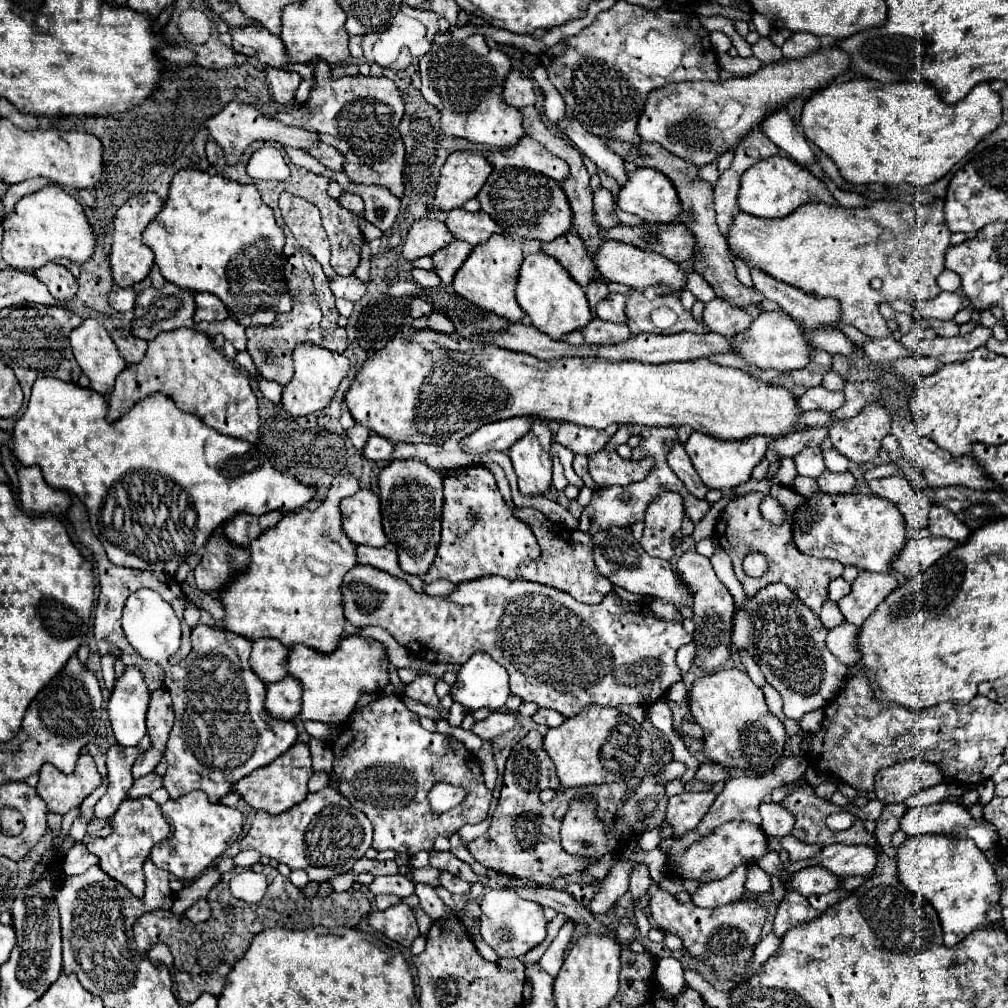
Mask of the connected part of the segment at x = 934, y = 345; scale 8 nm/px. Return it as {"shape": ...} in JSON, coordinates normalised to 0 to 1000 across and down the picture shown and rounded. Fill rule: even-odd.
{"shape":[[[908,322],[902,332],[896,332],[896,344],[902,344],[904,352],[918,352],[924,356],[934,356],[936,360],[957,356],[963,348],[977,342],[983,334],[983,326],[967,324],[957,334],[943,334],[936,336],[930,334],[922,324]]]}

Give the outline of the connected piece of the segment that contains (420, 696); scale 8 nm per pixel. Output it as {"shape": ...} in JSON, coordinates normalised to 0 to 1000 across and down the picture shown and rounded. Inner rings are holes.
{"shape":[[[427,670],[414,672],[410,677],[402,682],[402,688],[409,693],[422,699],[433,702],[438,712],[443,713],[445,706],[437,699],[437,693],[432,688],[432,678],[434,673]]]}

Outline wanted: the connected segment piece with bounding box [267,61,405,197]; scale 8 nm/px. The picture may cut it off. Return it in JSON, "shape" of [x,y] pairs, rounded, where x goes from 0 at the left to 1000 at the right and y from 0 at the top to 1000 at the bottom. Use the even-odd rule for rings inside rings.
{"shape":[[[316,61],[313,64],[311,72],[313,86],[305,98],[305,104],[275,104],[275,102],[265,102],[269,108],[269,116],[273,120],[279,120],[283,124],[293,124],[301,126],[305,130],[314,130],[318,138],[330,146],[334,146],[342,154],[342,172],[350,182],[358,184],[380,184],[390,189],[390,193],[398,195],[400,193],[400,164],[402,164],[402,146],[400,138],[396,134],[396,120],[400,116],[400,98],[396,94],[394,84],[384,78],[384,76],[338,76],[330,78],[328,76],[328,64],[322,61]]]}

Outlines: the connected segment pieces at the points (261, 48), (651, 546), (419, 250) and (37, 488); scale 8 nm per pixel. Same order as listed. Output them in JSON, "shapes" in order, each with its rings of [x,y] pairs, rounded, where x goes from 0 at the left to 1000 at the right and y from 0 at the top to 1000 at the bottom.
{"shapes":[[[[243,27],[229,29],[231,49],[241,55],[253,55],[259,63],[269,64],[273,68],[281,68],[287,64],[287,57],[283,55],[283,45],[277,35],[269,35],[259,27]]],[[[656,487],[656,491],[642,503],[640,527],[634,537],[636,543],[654,555],[668,555],[670,547],[666,533],[676,525],[680,513],[678,495],[668,487]]],[[[420,215],[406,225],[404,235],[400,239],[400,255],[410,259],[418,253],[430,253],[447,239],[449,233],[443,229],[441,221]]],[[[21,459],[15,463],[19,473],[19,495],[25,507],[64,509],[68,505],[68,489],[49,483],[39,463],[23,463]]]]}

